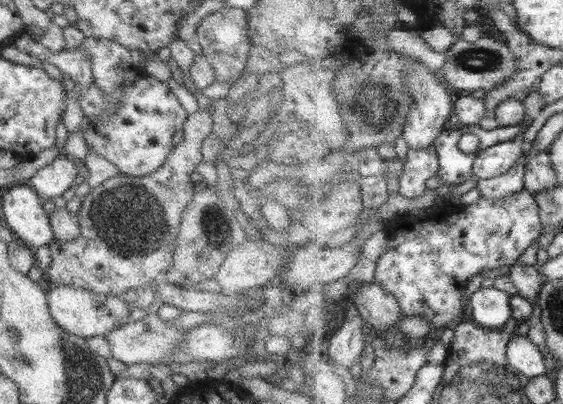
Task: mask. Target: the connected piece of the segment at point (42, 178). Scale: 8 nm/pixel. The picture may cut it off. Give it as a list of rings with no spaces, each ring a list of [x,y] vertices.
[[[61,118],[56,124],[55,136],[54,147],[58,148],[58,155],[29,179],[28,186],[38,194],[43,203],[60,197],[64,191],[74,186],[74,178],[77,175],[77,163],[68,154],[64,154],[67,134]]]

